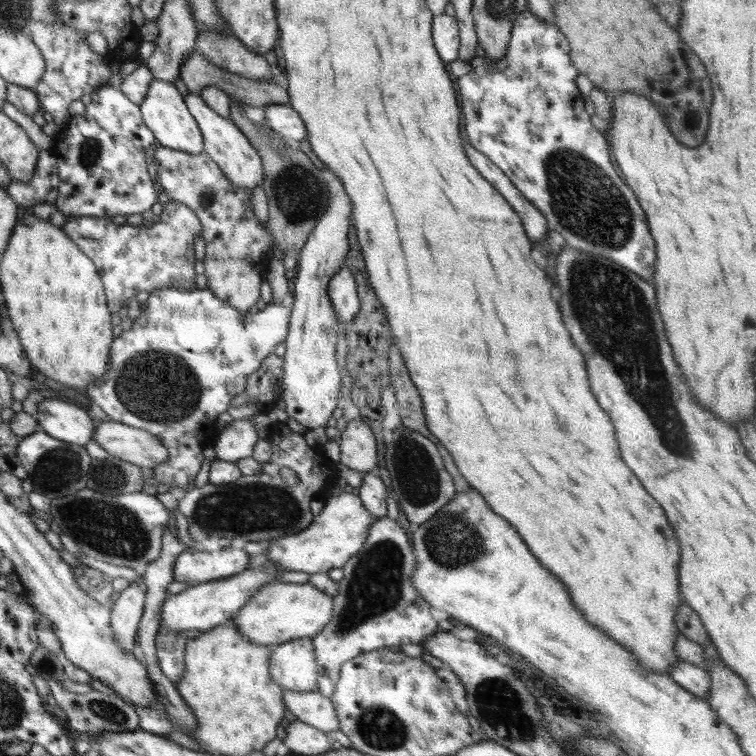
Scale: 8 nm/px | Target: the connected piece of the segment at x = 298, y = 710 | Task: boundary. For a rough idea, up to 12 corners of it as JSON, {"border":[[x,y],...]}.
{"border":[[283,689],[285,709],[326,734],[340,730],[331,697]]}

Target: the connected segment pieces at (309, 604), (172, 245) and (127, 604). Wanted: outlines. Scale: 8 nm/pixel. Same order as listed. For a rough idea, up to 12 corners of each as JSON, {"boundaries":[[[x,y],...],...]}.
{"boundaries":[[[310,583],[261,586],[229,622],[277,646],[314,637],[334,616]],[[66,216],[111,313],[138,292],[196,287],[199,218],[160,222]],[[146,583],[130,584],[110,607],[110,629],[129,652],[144,614]]]}

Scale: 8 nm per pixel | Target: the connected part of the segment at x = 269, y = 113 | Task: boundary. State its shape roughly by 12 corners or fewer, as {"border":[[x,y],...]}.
{"border":[[287,104],[263,108],[264,124],[280,137],[306,139],[302,118]]}

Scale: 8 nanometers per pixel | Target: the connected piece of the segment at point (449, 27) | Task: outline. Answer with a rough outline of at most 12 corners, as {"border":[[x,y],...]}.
{"border":[[433,18],[430,38],[444,62],[458,56],[459,20]]}

